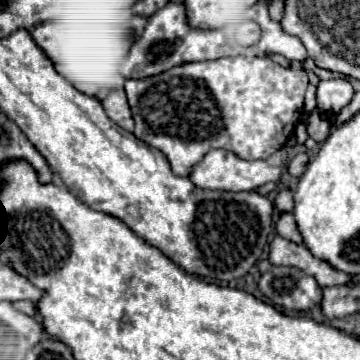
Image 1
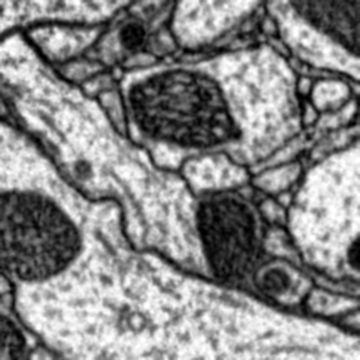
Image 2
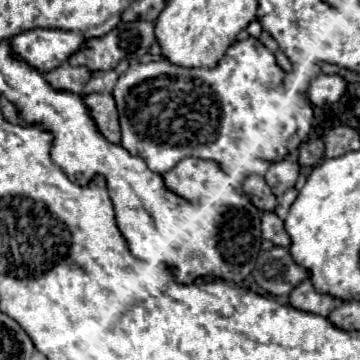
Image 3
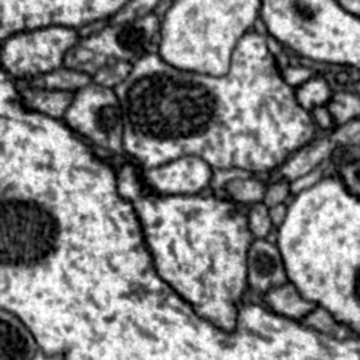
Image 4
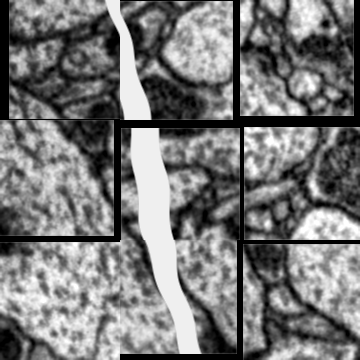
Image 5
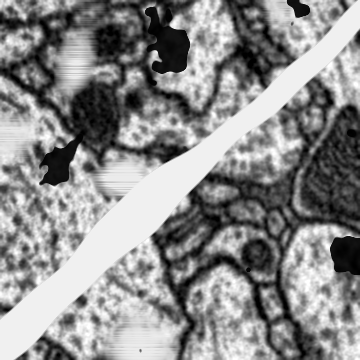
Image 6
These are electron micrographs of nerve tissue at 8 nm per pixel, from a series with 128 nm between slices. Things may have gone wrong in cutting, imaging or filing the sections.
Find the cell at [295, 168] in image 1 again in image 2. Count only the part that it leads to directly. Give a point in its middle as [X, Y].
[280, 179]

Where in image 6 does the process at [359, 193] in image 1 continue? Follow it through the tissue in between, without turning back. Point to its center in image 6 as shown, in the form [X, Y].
[345, 324]

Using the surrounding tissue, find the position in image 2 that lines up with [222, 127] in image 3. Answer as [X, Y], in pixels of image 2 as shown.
[225, 123]

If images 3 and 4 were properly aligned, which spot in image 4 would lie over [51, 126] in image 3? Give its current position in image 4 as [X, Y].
[54, 122]

